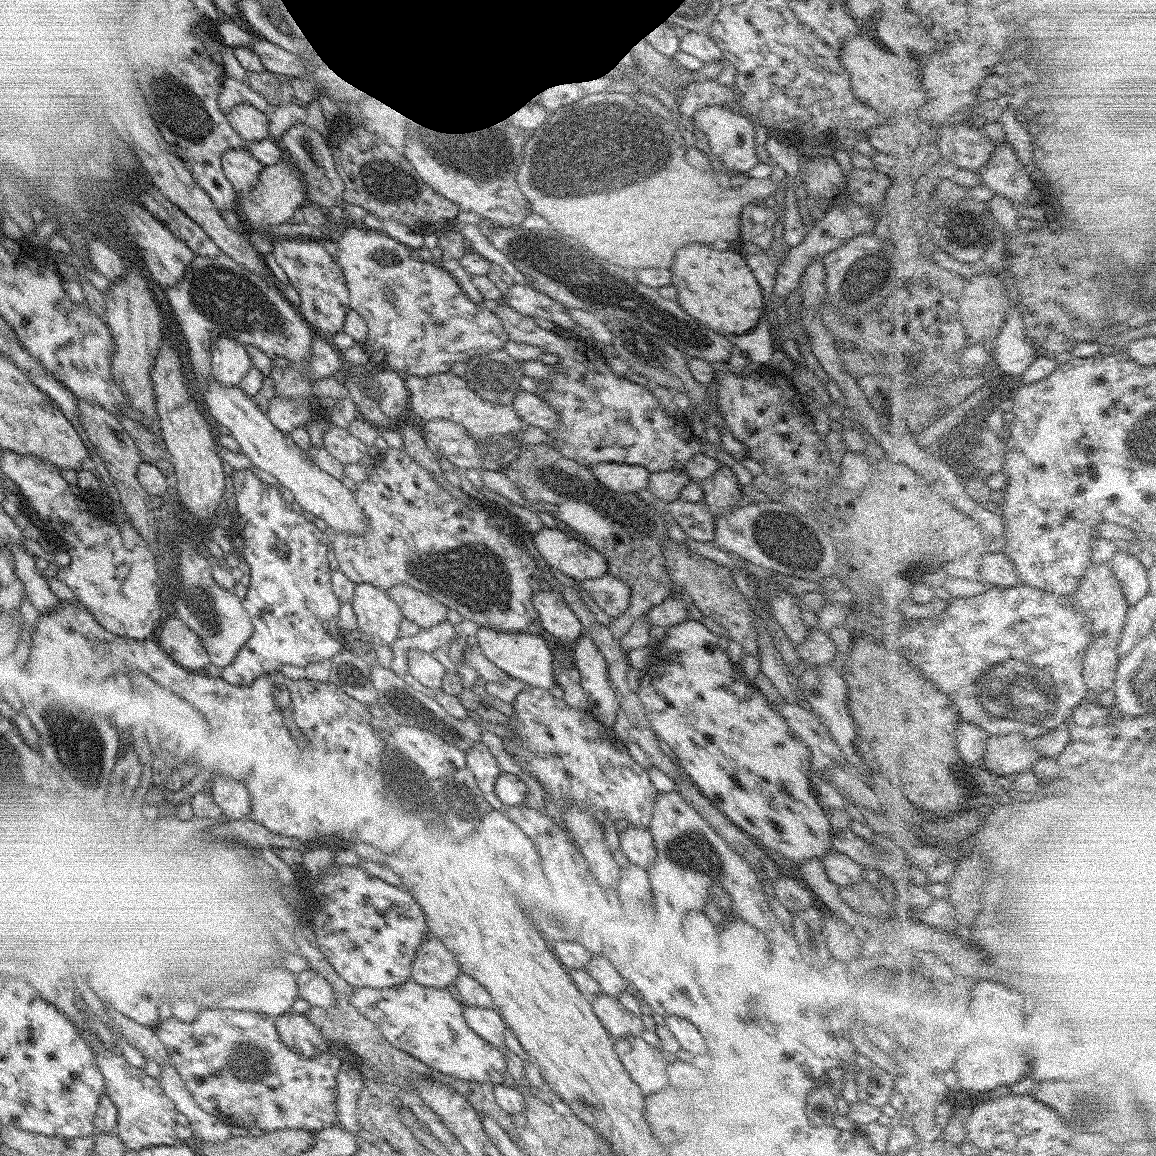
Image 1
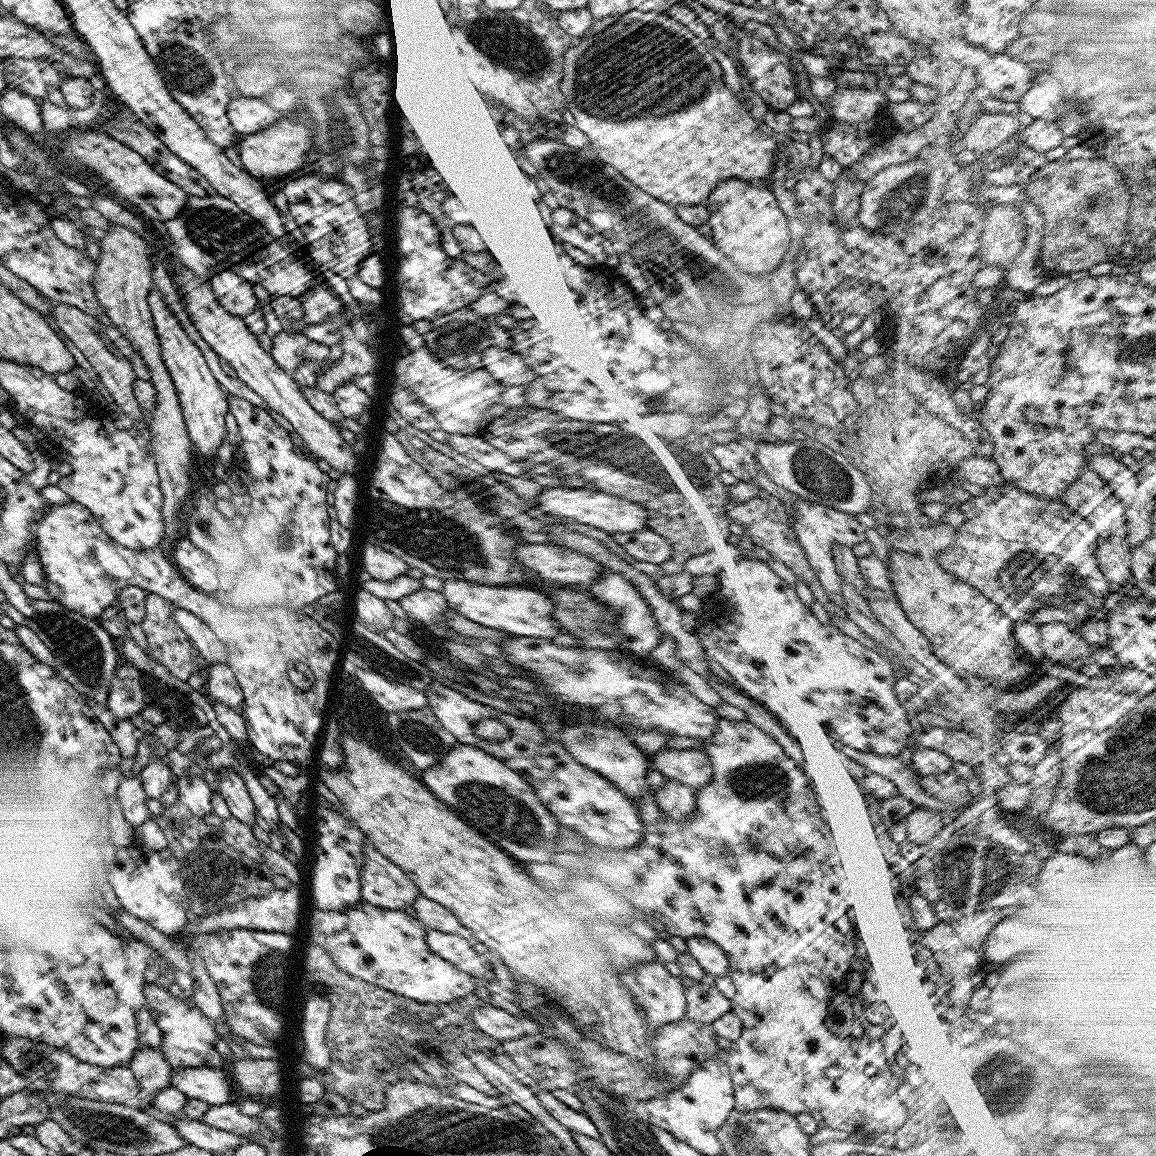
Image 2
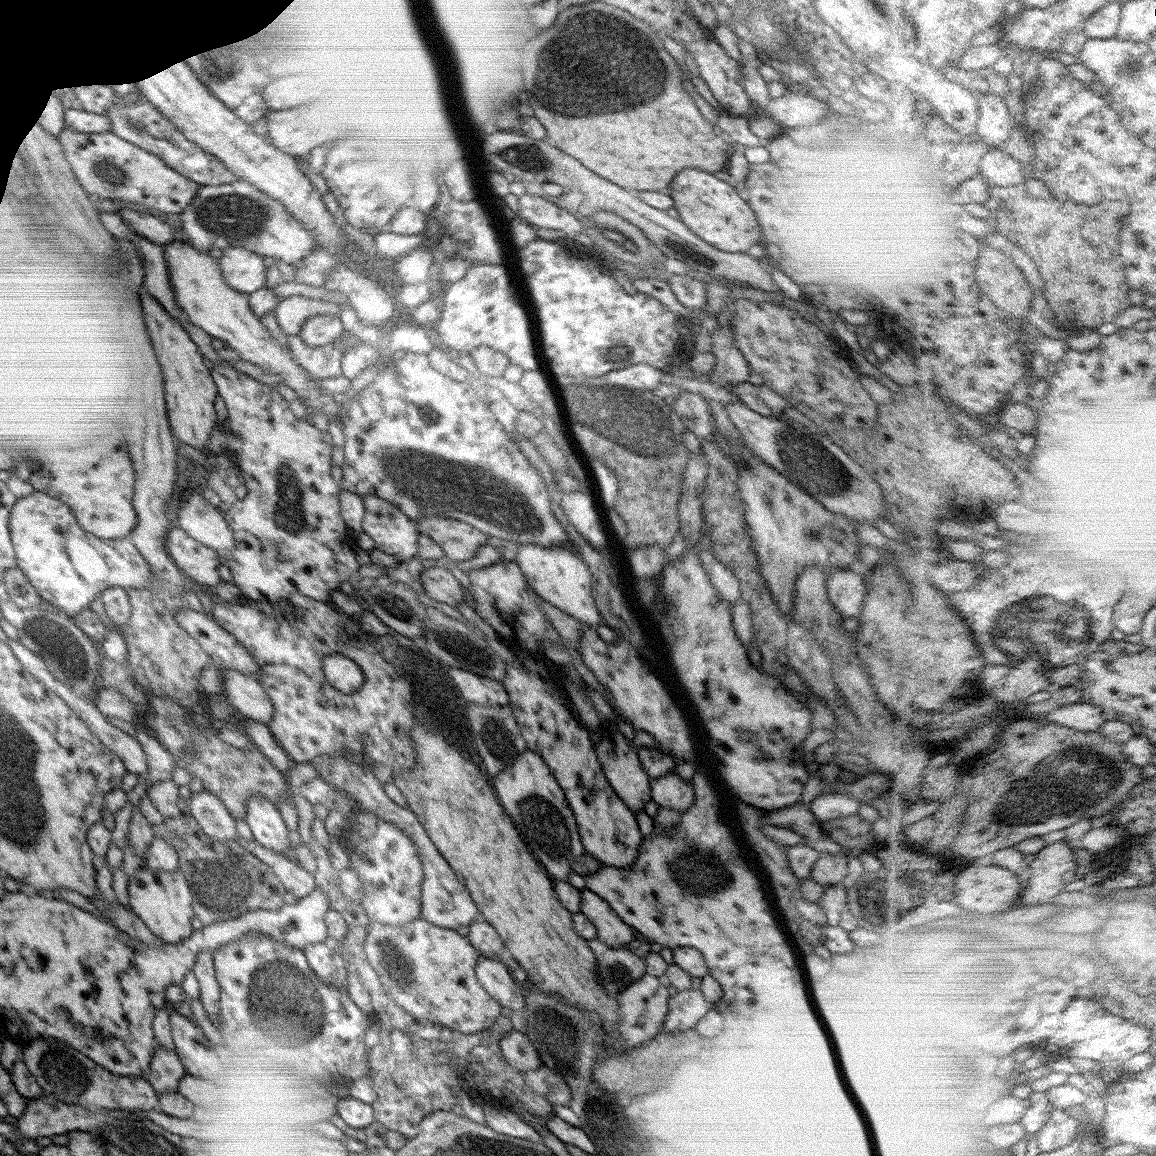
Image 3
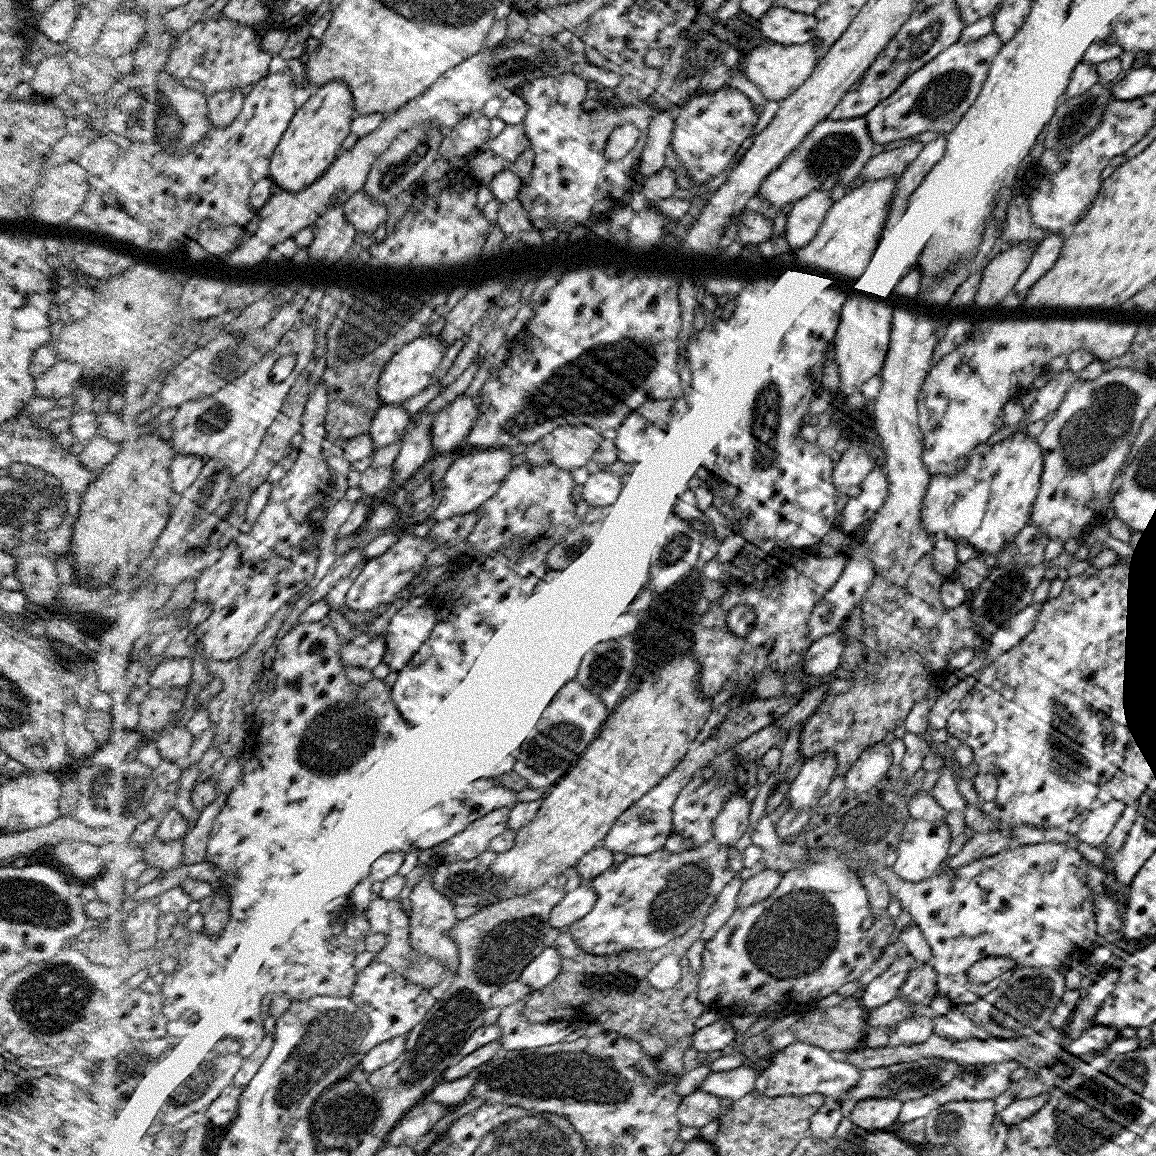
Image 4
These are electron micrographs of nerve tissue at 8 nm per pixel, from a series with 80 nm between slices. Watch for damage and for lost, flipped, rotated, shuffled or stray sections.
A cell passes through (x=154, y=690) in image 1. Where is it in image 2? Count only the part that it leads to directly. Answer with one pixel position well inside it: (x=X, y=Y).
(x=208, y=644)

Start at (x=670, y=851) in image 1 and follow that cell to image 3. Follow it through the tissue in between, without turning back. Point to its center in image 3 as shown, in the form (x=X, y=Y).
(x=700, y=886)

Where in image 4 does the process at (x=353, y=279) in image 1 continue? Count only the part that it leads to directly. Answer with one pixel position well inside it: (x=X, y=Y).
(x=572, y=179)

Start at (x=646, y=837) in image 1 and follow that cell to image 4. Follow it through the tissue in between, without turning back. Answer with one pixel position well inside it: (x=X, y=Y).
(x=363, y=651)

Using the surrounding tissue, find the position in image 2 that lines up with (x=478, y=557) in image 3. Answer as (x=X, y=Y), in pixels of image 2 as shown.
(x=403, y=586)

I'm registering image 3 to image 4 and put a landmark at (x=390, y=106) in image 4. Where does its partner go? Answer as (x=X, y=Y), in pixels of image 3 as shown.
(x=629, y=187)

